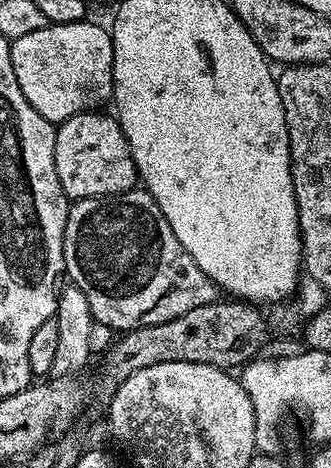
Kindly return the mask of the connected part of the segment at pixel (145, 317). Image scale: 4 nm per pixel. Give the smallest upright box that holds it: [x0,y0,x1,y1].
[61,197,217,333]

